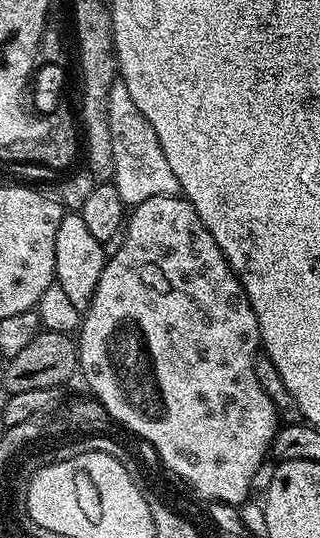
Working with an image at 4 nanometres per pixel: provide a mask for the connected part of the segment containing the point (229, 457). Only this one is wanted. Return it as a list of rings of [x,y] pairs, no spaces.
[[[184,196],[156,197],[132,206],[120,241],[121,246],[114,253],[112,250],[111,256],[106,260],[99,287],[95,287],[95,295],[81,318],[79,336],[76,338],[80,376],[85,376],[85,381],[93,392],[90,394],[101,401],[118,426],[126,425],[131,432],[138,433],[136,436],[140,440],[153,446],[162,466],[173,469],[175,476],[182,477],[199,496],[209,497],[210,502],[222,501],[240,507],[250,500],[253,480],[256,479],[265,456],[270,456],[273,437],[279,428],[273,400],[267,395],[267,391],[263,391],[263,387],[259,387],[259,379],[255,379],[255,355],[261,349],[261,328],[255,311],[239,279],[227,263],[219,243],[211,239],[211,231],[207,231],[203,219],[199,219],[193,204],[185,200]]]

